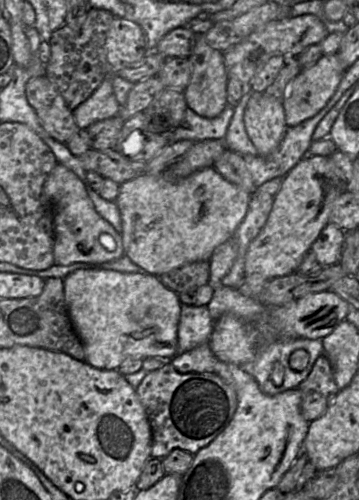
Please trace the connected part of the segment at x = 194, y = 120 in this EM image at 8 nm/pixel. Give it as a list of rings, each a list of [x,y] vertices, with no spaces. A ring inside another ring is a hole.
[[[229,104],[214,118],[201,117],[187,107],[180,125],[171,132],[170,143],[181,140],[194,142],[205,139],[223,140],[233,114],[234,107]]]

